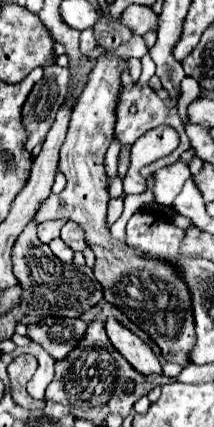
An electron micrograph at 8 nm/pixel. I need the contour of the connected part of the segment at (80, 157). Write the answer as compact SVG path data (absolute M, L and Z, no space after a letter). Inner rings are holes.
M110 53L96 61L92 73L88 75L84 93L74 105L68 135L60 149L60 171L66 175L68 183L60 195L50 195L44 201L44 209L35 214L35 220L42 223L56 219L76 219L86 233L86 243L94 249L94 277L104 289L104 299L118 307L144 333L148 333L150 339L160 347L166 361L186 367L190 363L190 351L196 345L192 293L188 285L178 275L172 259L148 257L126 241L114 239L106 223L110 197L104 157L114 135L112 129L116 123L116 97L122 89L120 71L124 67L128 67L128 63Z

